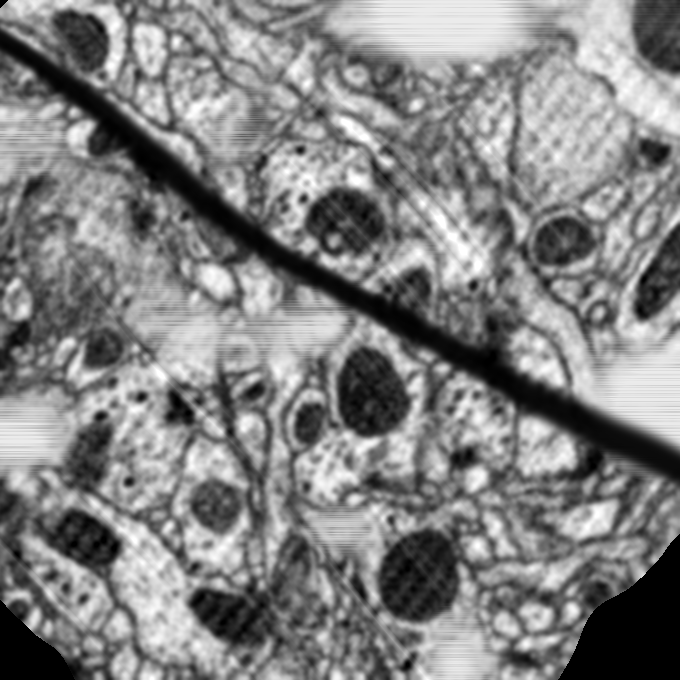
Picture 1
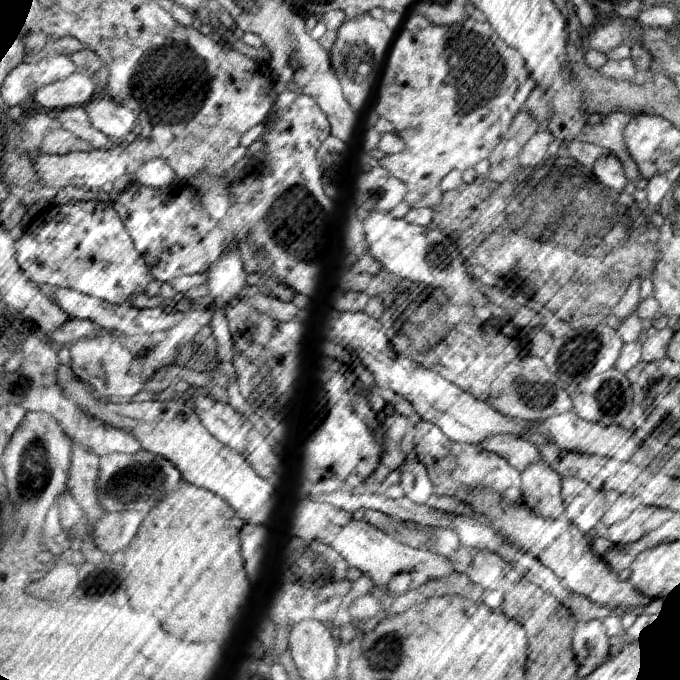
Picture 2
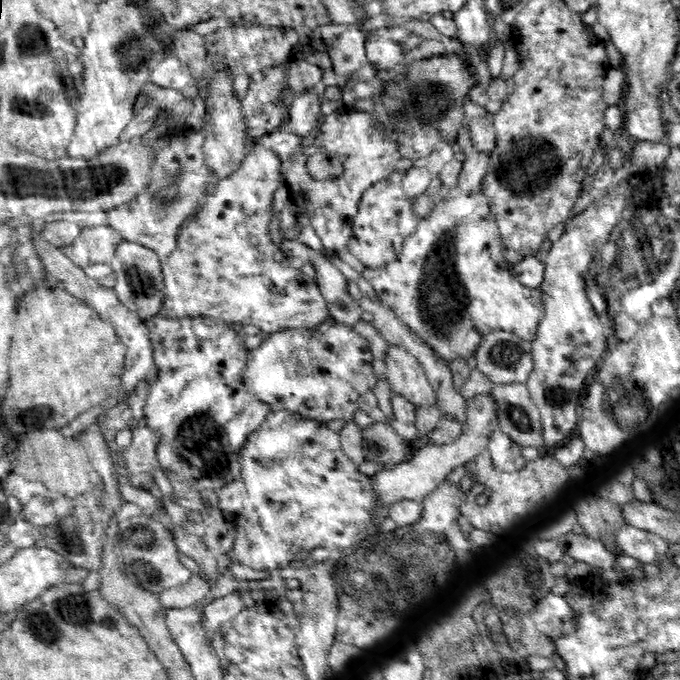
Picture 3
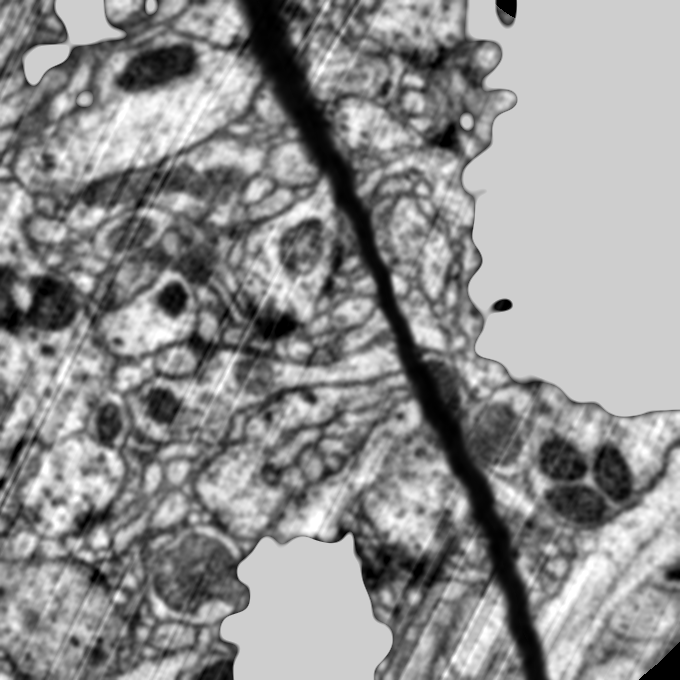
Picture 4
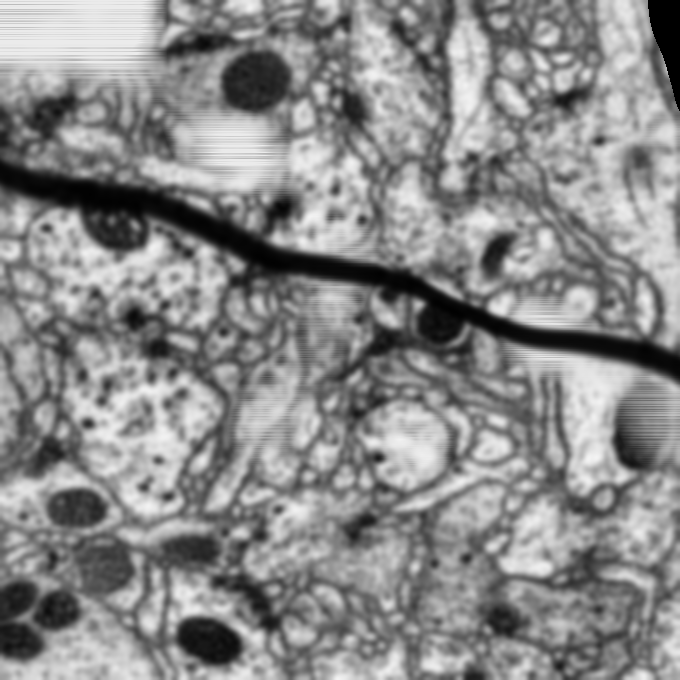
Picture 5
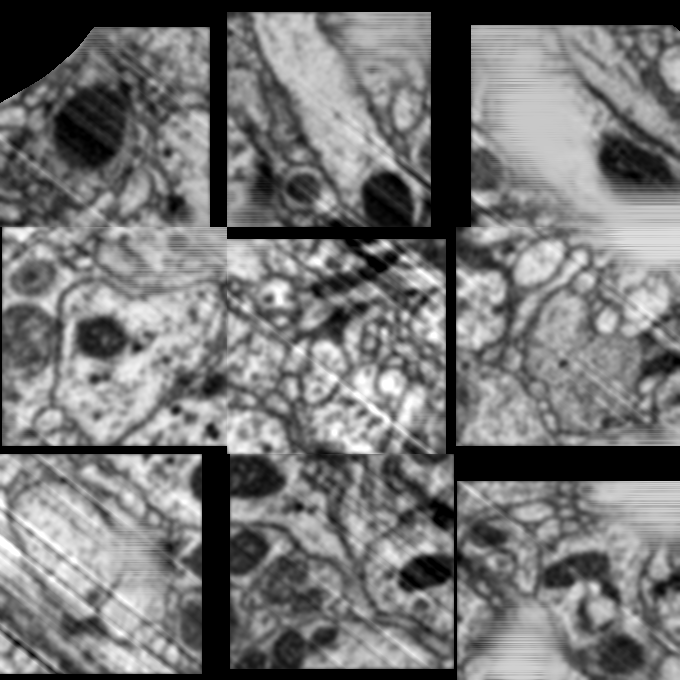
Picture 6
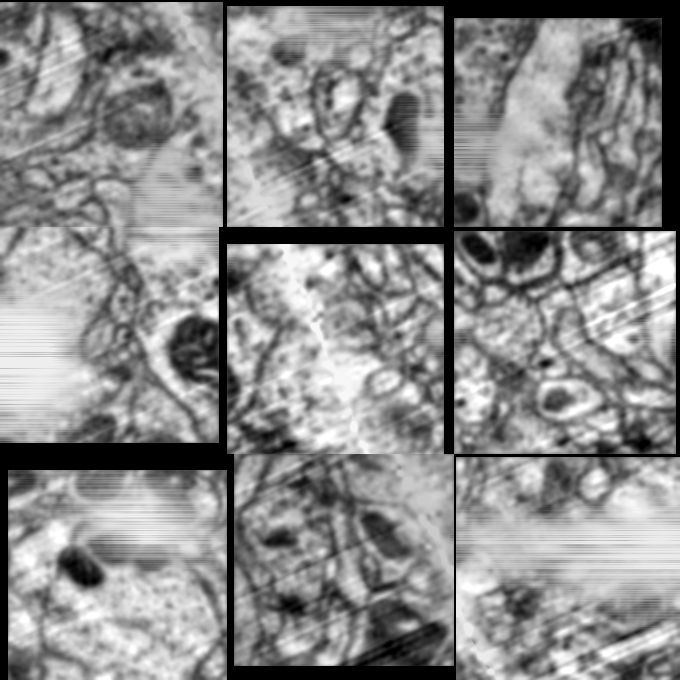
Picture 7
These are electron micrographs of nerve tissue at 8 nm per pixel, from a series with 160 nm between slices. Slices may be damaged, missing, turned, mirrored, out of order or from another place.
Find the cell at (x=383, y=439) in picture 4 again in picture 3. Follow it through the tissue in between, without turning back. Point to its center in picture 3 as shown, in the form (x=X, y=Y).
(x=227, y=267)

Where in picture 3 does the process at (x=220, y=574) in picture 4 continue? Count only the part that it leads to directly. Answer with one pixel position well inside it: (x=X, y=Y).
(x=332, y=206)

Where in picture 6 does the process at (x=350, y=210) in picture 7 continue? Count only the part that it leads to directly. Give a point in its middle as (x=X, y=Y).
(x=239, y=259)

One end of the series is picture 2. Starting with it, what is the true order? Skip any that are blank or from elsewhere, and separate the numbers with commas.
2, 1, 3, 7, 6, 5, 4

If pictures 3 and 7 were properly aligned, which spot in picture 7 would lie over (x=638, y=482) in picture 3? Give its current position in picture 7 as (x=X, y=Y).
(x=670, y=348)

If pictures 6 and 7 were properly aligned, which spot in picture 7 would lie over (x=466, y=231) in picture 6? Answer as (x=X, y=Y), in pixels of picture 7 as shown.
(x=526, y=321)

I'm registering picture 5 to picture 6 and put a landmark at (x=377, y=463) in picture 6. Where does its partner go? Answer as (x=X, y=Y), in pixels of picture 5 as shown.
(x=241, y=516)

